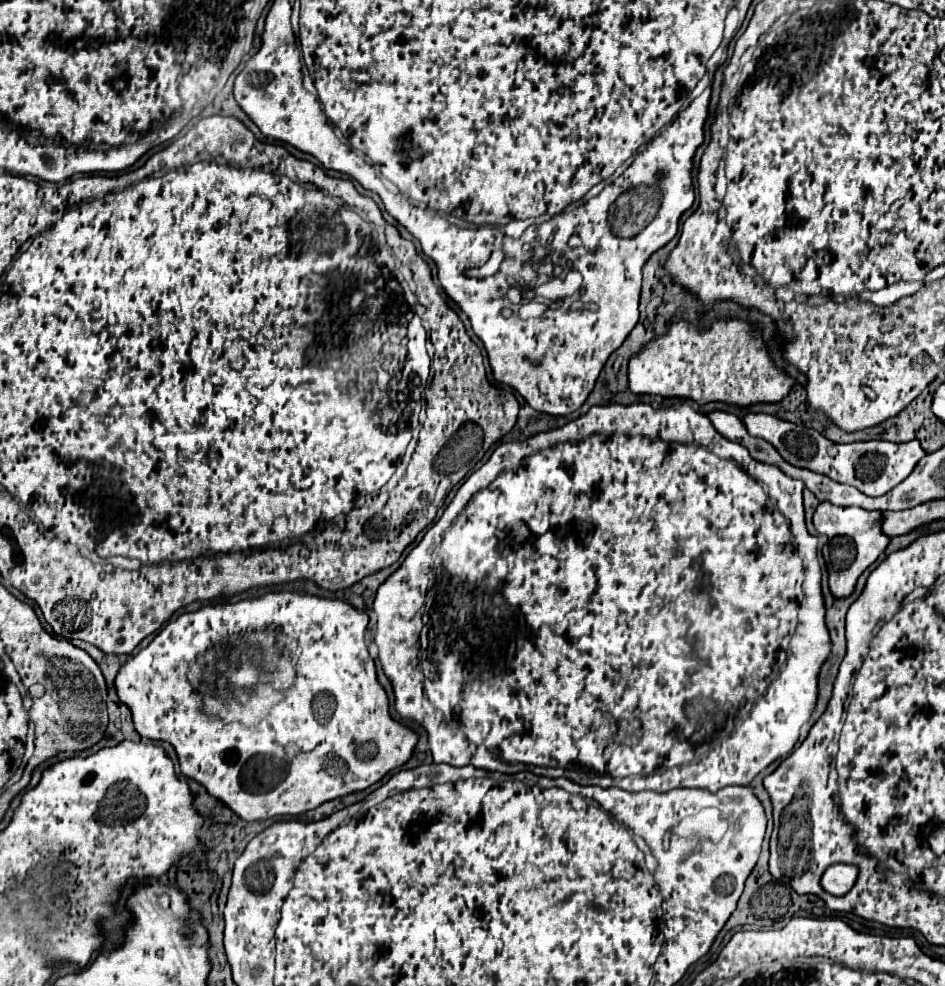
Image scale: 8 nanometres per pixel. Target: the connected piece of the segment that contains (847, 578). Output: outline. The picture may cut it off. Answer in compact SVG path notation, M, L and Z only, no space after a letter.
M820 502L814 512L814 528L826 538L822 546L822 556L828 566L828 584L834 596L844 598L854 590L858 576L878 560L886 550L890 538L882 532L882 512L864 508L842 508L830 502Z

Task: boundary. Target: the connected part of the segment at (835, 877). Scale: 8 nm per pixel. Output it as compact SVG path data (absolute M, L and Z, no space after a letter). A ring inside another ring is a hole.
M834 864L834 866L826 868L826 872L822 874L822 888L834 896L844 896L854 886L856 876L858 876L856 866Z

